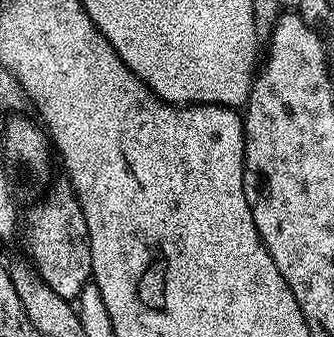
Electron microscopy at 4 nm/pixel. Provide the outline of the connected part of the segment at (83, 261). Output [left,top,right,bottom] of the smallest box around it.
[23,179,92,300]

